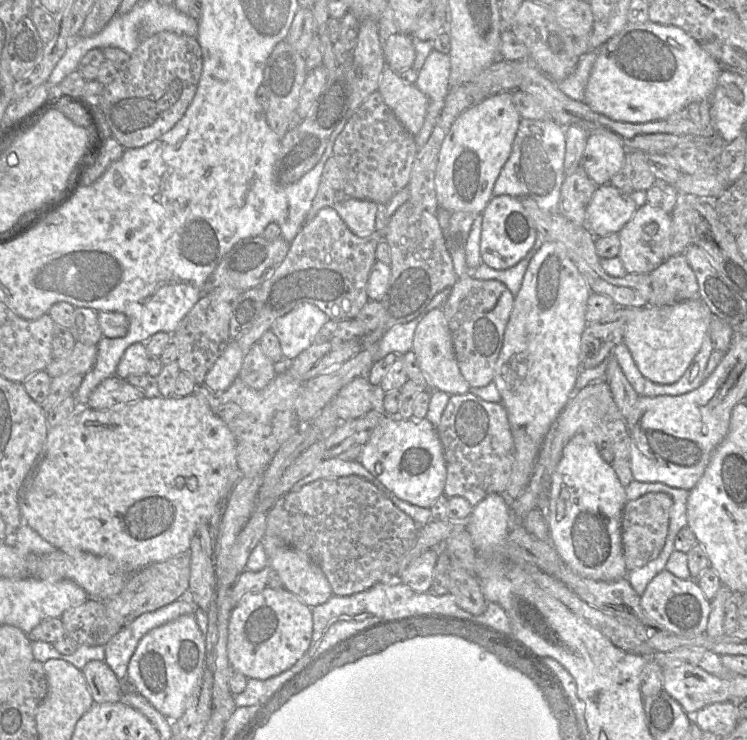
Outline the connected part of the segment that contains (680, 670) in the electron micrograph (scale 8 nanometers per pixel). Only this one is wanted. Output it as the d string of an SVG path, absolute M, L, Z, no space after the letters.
M690 663L663 668L663 690L689 715L707 705L731 701L726 679Z

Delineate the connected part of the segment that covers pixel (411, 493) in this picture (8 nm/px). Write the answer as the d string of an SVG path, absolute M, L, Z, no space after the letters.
M383 415L358 461L396 497L410 504L431 508L444 494L447 475L444 451L436 427L426 418L404 420Z

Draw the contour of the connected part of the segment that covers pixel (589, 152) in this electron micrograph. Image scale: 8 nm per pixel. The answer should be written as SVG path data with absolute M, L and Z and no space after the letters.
M594 130L588 135L581 166L597 186L607 184L614 174L621 171L627 150L620 139L611 132L607 130Z

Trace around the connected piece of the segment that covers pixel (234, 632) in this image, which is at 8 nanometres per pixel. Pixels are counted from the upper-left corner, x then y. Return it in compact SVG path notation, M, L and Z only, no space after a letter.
M266 587L245 596L231 612L227 641L229 663L248 679L268 679L292 667L309 648L312 635L312 608L285 588Z

